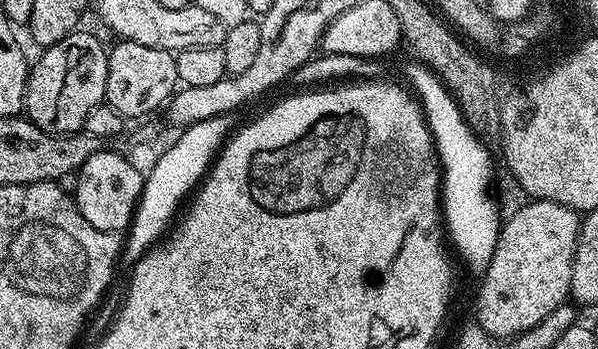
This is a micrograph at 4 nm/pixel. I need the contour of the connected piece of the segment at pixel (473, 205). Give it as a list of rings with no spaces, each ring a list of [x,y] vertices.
[[[419,60],[411,61],[401,64],[400,74],[408,78],[407,89],[418,99],[424,119],[428,121],[428,131],[436,143],[442,167],[442,218],[446,223],[446,234],[451,245],[453,242],[457,252],[464,257],[465,264],[476,276],[482,276],[490,268],[490,260],[494,260],[494,248],[498,244],[502,225],[502,213],[492,199],[489,147],[468,126],[459,104],[431,67]]]

